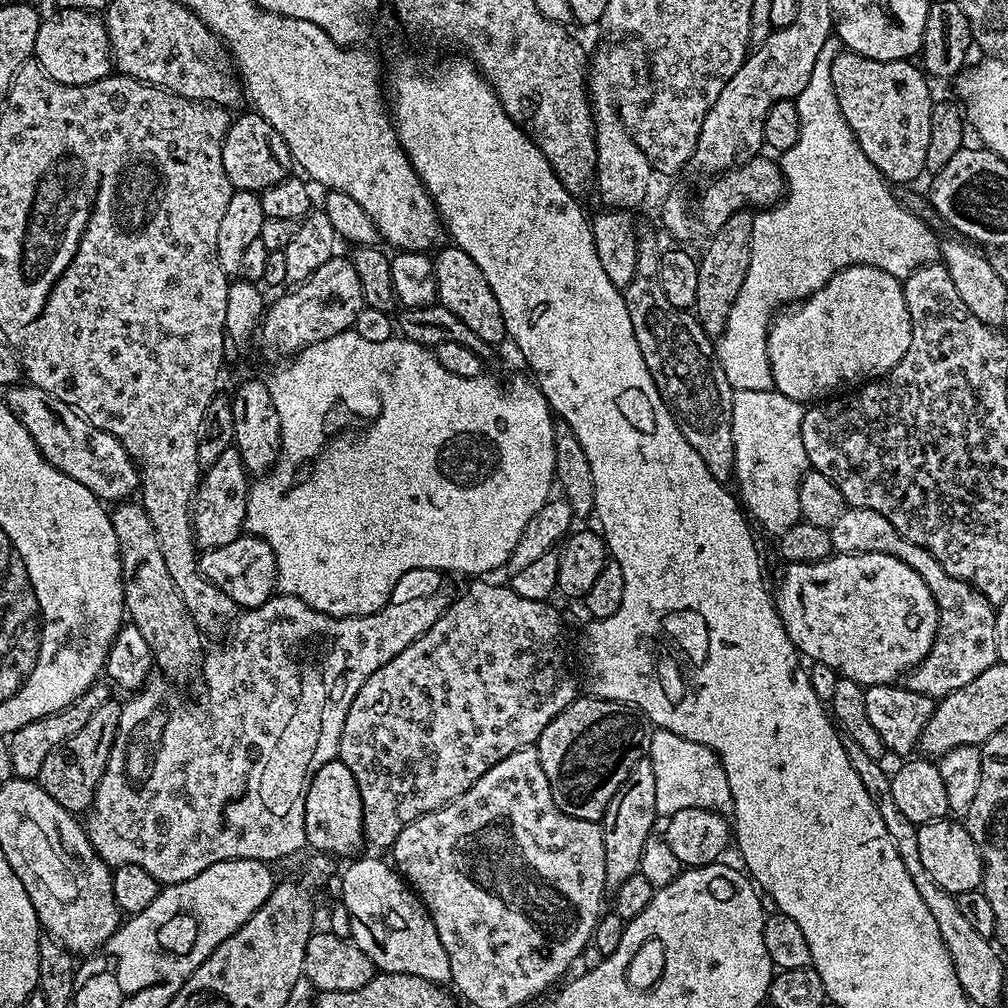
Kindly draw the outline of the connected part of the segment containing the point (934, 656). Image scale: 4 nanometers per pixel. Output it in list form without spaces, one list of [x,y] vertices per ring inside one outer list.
[[[845,507],[844,512],[838,518],[838,522],[834,522],[834,526],[830,531],[833,553],[877,552],[878,554],[890,554],[894,558],[906,562],[906,566],[910,566],[910,570],[917,572],[922,578],[922,582],[926,582],[926,586],[930,586],[930,594],[934,594],[936,609],[940,612],[940,625],[936,631],[934,646],[930,650],[930,654],[926,654],[926,658],[921,664],[908,673],[906,677],[907,688],[933,698],[943,698],[954,690],[962,690],[962,686],[974,682],[974,678],[978,678],[978,674],[990,670],[990,666],[998,663],[995,607],[989,604],[988,599],[977,588],[967,584],[965,580],[959,580],[950,574],[946,574],[946,570],[942,570],[938,558],[931,556],[922,546],[902,538],[902,534],[898,534],[898,530],[894,530],[894,526],[890,526],[890,522],[886,518],[882,518],[882,514],[878,514],[878,510]]]

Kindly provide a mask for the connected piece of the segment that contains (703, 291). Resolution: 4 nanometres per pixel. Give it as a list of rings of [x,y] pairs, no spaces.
[[[745,210],[730,214],[718,231],[711,233],[704,253],[698,256],[698,298],[694,305],[694,315],[700,321],[702,330],[708,336],[719,338],[724,332],[730,306],[746,282],[746,270],[750,270],[750,246],[754,234],[754,215]]]

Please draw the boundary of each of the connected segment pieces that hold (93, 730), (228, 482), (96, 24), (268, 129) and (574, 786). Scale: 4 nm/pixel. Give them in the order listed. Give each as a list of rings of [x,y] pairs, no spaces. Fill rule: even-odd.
[[[109,702],[98,706],[97,712],[78,730],[78,734],[70,734],[66,742],[62,742],[42,762],[42,770],[38,777],[41,788],[58,802],[66,811],[73,814],[84,814],[92,807],[92,799],[96,796],[96,787],[108,765],[110,750],[114,746],[114,738],[118,734],[118,720],[121,705]]]
[[[234,446],[220,455],[210,467],[203,469],[196,497],[192,499],[192,526],[196,530],[196,547],[200,550],[226,546],[244,531],[250,474],[244,469],[240,451]]]
[[[62,8],[53,11],[53,13],[53,16],[45,15],[40,21],[34,53],[34,58],[40,64],[40,68],[46,70],[46,74],[50,78],[54,78],[63,84],[93,84],[99,80],[105,80],[113,71],[114,61],[112,59],[112,47],[108,41],[108,27],[104,25],[103,19],[97,13],[86,10]]]
[[[255,110],[231,121],[228,133],[222,142],[222,166],[226,166],[226,178],[238,192],[262,193],[276,182],[282,182],[294,168],[294,161],[282,134],[266,122]]]
[[[591,694],[573,700],[570,706],[566,706],[552,719],[546,730],[542,730],[538,741],[542,770],[546,770],[546,782],[550,782],[550,794],[554,794],[558,810],[570,818],[603,821],[610,798],[614,798],[618,786],[622,786],[626,774],[630,774],[634,767],[634,762],[645,759],[649,739],[648,721],[629,704],[600,700]]]

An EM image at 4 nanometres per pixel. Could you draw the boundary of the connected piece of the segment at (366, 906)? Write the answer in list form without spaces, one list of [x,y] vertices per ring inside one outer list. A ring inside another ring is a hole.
[[[368,856],[365,860],[353,859],[348,868],[348,876],[340,880],[339,899],[350,910],[351,939],[372,960],[380,972],[394,974],[410,974],[418,978],[426,978],[430,982],[444,986],[452,979],[450,974],[450,958],[446,954],[446,946],[442,946],[442,938],[438,938],[438,930],[428,916],[428,909],[420,897],[412,891],[403,876],[387,859],[375,860]]]

